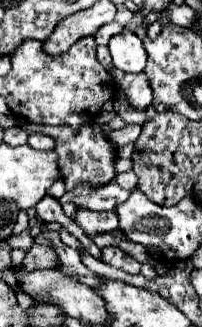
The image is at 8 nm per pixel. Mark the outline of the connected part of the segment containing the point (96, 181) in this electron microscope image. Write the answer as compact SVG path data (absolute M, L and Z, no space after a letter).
M85 122L79 130L73 130L71 126L45 126L45 124L27 124L23 126L29 134L41 132L49 134L55 140L55 152L59 154L59 168L63 170L63 182L65 190L71 192L79 182L89 182L91 186L103 186L115 178L115 160L117 160L117 148L107 140L99 124Z

